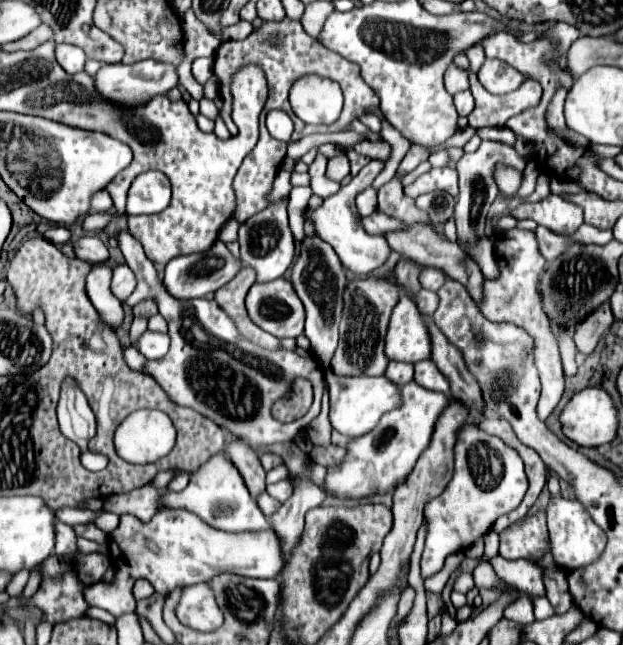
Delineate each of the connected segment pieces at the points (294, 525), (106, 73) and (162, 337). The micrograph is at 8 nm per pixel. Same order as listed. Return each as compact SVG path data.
M299 478L293 496L271 516L271 528L279 536L285 562L289 560L289 554L293 554L297 542L301 540L305 514L311 508L321 506L323 500L325 500L325 494L323 494L321 488Z
M141 60L135 64L103 64L101 70L95 74L95 86L97 90L107 96L109 100L117 100L121 104L127 106L135 106L141 102L147 102L149 98L153 98L155 94L163 94L167 90L171 90L173 86L177 86L179 76L177 76L177 68L173 64L167 62L157 62L157 60Z
M145 330L139 340L133 344L145 358L149 360L159 360L163 358L167 352L169 352L169 334L159 334L159 332L151 332L151 330Z

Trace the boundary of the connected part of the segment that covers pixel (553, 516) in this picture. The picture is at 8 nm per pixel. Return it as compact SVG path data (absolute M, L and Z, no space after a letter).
M549 472L547 486L551 490L551 502L547 506L547 528L551 538L551 554L557 566L563 570L575 570L581 566L589 566L589 562L595 562L603 550L605 550L605 530L601 530L593 518L589 518L589 512L581 506L577 500L563 500L559 494L559 478L557 474Z

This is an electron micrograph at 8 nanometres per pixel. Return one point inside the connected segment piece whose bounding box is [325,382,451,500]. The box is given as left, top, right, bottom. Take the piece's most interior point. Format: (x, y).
(374, 462)

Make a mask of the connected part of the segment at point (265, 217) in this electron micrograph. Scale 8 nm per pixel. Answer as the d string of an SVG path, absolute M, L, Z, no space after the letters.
M277 202L267 210L255 214L253 218L249 218L249 222L243 222L239 226L237 240L241 244L241 262L257 272L257 282L271 282L275 278L281 278L285 270L291 266L295 256L295 242L287 222L285 202Z

